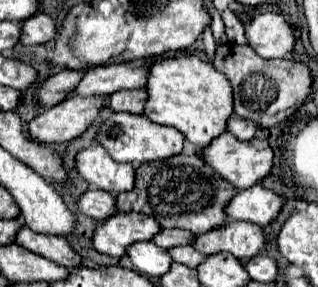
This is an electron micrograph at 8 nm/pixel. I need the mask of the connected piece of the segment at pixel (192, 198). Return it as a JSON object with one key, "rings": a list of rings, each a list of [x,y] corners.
{"rings":[[[178,154],[168,158],[166,162],[146,162],[136,170],[134,190],[122,192],[116,196],[118,212],[142,212],[152,214],[162,228],[184,228],[192,234],[204,234],[214,230],[216,226],[226,224],[224,208],[236,196],[236,186],[228,180],[220,178],[202,158],[200,154]]]}

